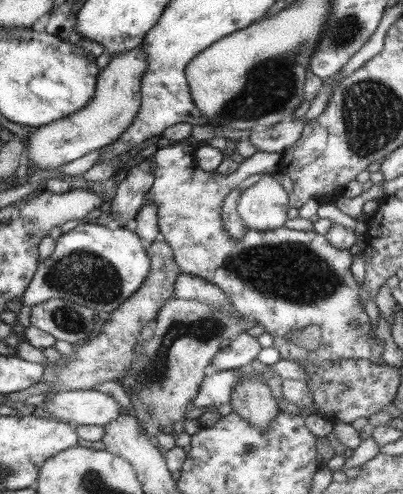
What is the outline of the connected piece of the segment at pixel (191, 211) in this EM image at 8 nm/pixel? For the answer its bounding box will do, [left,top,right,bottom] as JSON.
[147,143,384,364]

